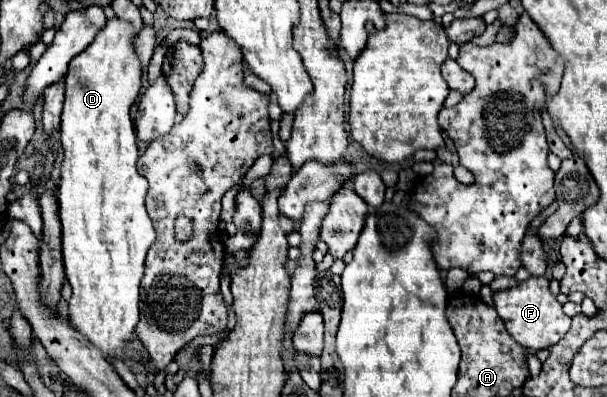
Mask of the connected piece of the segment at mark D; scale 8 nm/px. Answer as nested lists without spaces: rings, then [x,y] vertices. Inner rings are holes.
[[[119,18],[107,20],[107,26],[101,30],[101,34],[95,38],[93,44],[89,44],[81,54],[77,54],[71,64],[69,64],[69,72],[65,76],[65,106],[63,106],[63,116],[61,116],[61,146],[63,146],[63,162],[61,162],[61,180],[59,180],[59,216],[61,216],[61,224],[63,224],[63,264],[65,264],[65,274],[67,280],[73,288],[71,300],[67,304],[67,318],[69,324],[81,332],[95,348],[101,350],[101,354],[105,358],[117,356],[119,350],[125,350],[129,346],[131,334],[135,332],[135,326],[139,322],[139,284],[143,278],[143,264],[145,264],[145,254],[149,250],[149,246],[155,240],[155,230],[151,226],[151,218],[145,212],[145,194],[147,194],[147,180],[135,170],[135,162],[137,162],[137,138],[135,138],[135,130],[133,130],[133,122],[129,116],[129,108],[135,102],[139,88],[141,88],[141,64],[139,58],[133,50],[133,28],[125,22],[121,22]]]

